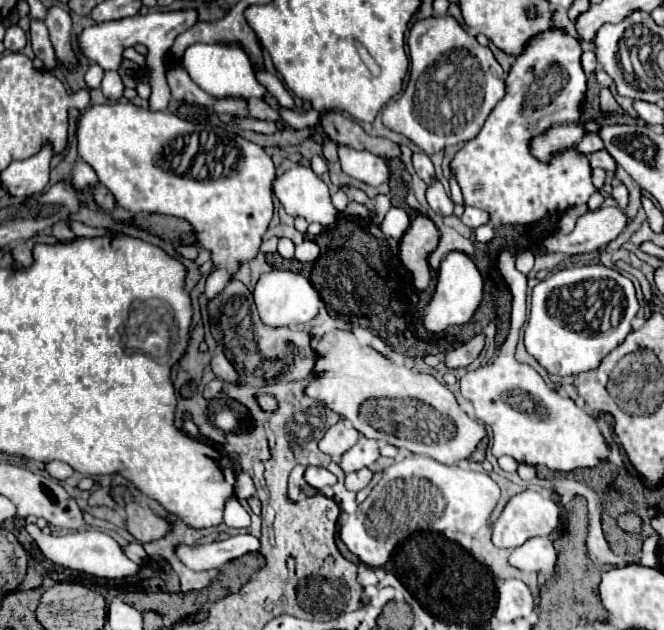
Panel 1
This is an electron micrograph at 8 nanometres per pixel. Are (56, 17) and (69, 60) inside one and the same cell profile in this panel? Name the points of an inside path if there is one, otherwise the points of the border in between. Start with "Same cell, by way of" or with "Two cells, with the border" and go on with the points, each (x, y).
Same cell, by way of (65, 25)

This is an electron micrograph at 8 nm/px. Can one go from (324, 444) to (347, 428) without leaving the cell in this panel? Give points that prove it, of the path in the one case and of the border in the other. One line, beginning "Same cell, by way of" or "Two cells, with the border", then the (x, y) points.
Same cell, by way of (346, 434)

